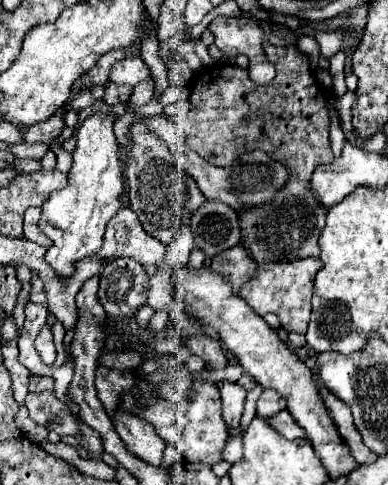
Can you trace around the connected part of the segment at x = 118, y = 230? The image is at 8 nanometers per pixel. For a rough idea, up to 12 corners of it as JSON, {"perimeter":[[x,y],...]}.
{"perimeter":[[130,208],[106,224],[92,258],[162,262],[166,246],[144,232]]}

